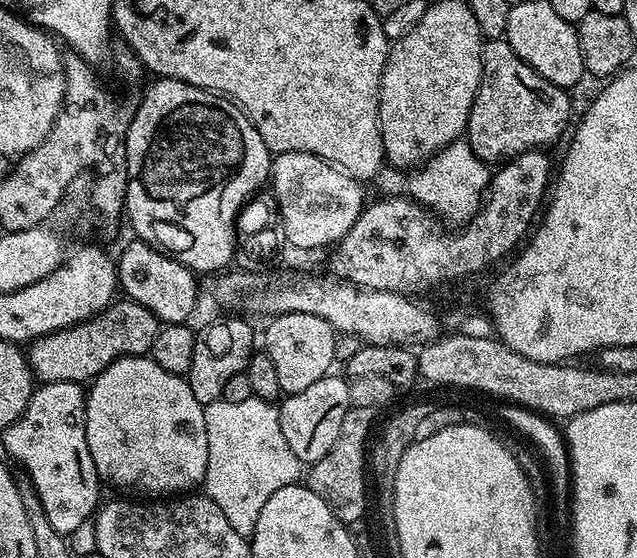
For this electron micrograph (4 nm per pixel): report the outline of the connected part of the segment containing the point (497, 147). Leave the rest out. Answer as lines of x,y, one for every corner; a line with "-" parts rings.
507,38
487,40
482,81
470,109
466,142
472,146
472,152
485,161
548,149
551,143
563,137
564,130
566,135
573,122
572,99
568,95
571,94
565,88
546,81
546,77
526,65
526,61
514,53

